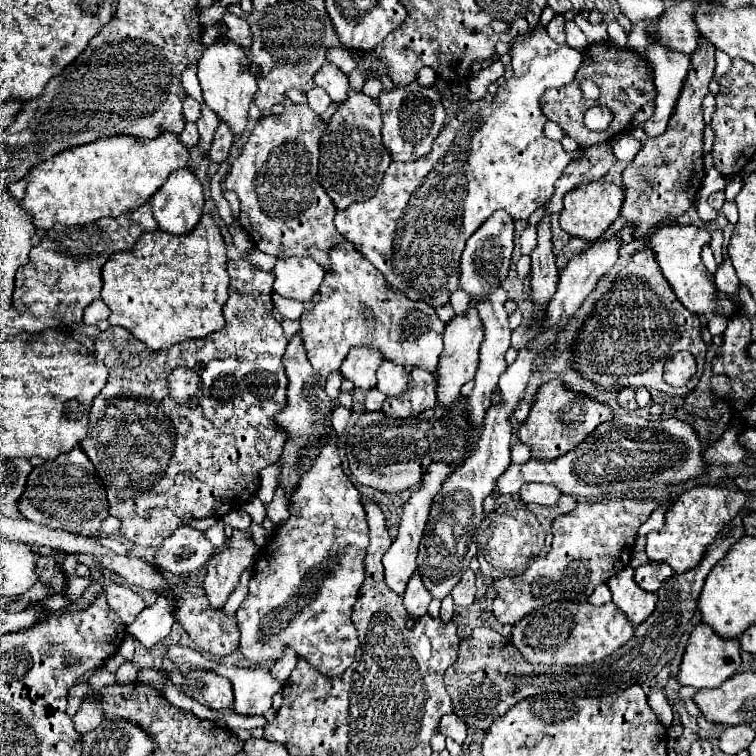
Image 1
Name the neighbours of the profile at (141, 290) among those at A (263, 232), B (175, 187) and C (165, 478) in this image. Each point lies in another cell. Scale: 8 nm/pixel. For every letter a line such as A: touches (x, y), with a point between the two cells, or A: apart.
A: apart
B: touches (181, 233)
C: touches (187, 339)

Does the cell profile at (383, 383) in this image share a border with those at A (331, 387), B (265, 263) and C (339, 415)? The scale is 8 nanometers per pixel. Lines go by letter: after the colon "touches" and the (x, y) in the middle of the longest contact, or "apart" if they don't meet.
A: apart
B: apart
C: apart

